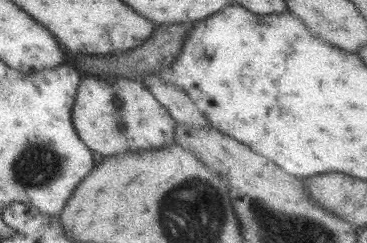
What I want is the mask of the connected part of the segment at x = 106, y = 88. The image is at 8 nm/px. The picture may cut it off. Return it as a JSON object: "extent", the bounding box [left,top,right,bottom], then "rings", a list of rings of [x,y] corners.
{"extent":[71,75,177,157],"rings":[[[85,75],[77,88],[71,115],[81,141],[103,157],[169,147],[177,124],[141,81],[115,77]]]}

